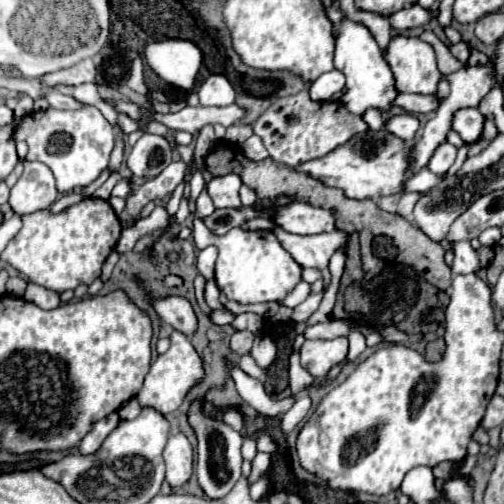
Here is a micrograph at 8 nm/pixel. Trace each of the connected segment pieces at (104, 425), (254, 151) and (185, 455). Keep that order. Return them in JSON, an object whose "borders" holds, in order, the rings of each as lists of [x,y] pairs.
{"borders":[[[[112,413],[110,417],[98,421],[98,425],[94,425],[94,429],[82,439],[80,453],[82,453],[82,455],[92,455],[92,453],[96,453],[96,451],[102,447],[104,439],[118,427],[120,421],[122,421],[122,419],[120,419],[118,413]]],[[[258,135],[248,137],[248,139],[240,145],[240,151],[242,151],[250,161],[262,161],[262,159],[268,157],[268,151],[264,149],[262,139],[260,139]]],[[[176,433],[168,437],[164,447],[164,465],[166,465],[166,481],[170,487],[184,485],[192,475],[194,449],[184,433]]]]}

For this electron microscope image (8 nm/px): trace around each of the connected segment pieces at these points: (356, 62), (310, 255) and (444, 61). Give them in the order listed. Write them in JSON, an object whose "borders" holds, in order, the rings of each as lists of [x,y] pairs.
{"borders":[[[[334,3],[328,9],[328,17],[332,19],[334,31],[336,31],[334,67],[340,73],[344,73],[344,77],[346,77],[346,91],[342,95],[346,109],[358,117],[362,117],[366,113],[366,109],[378,109],[380,113],[388,113],[392,109],[392,103],[394,103],[398,91],[394,85],[392,69],[388,67],[388,63],[382,55],[382,49],[378,47],[378,43],[374,41],[374,37],[370,35],[370,31],[364,25],[350,21],[338,9],[338,3]]],[[[274,227],[274,235],[298,265],[314,267],[318,271],[328,267],[332,253],[348,239],[348,235],[338,229],[334,229],[332,233],[320,233],[320,235],[294,235]]],[[[424,33],[422,35],[424,39],[432,39],[432,49],[434,49],[434,53],[436,53],[436,63],[438,63],[438,69],[442,71],[442,73],[452,73],[454,69],[460,69],[462,67],[462,63],[450,53],[450,49],[434,35],[434,33]]]]}

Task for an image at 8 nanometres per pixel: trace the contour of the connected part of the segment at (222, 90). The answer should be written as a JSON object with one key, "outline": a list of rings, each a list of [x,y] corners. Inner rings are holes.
{"outline":[[[210,75],[198,89],[198,97],[204,107],[228,107],[234,103],[234,89],[224,75]]]}

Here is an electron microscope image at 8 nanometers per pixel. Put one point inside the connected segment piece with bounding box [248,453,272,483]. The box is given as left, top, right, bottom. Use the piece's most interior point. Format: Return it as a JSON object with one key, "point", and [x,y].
{"point":[262,462]}

